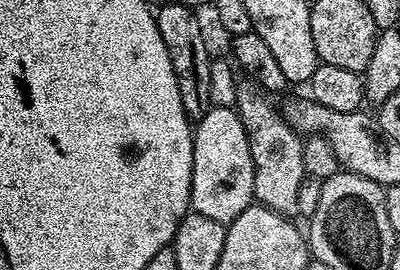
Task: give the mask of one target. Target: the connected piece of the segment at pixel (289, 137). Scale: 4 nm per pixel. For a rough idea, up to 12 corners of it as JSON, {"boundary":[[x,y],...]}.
{"boundary":[[253,81],[234,108],[254,162],[253,199],[295,217],[301,135]]}

